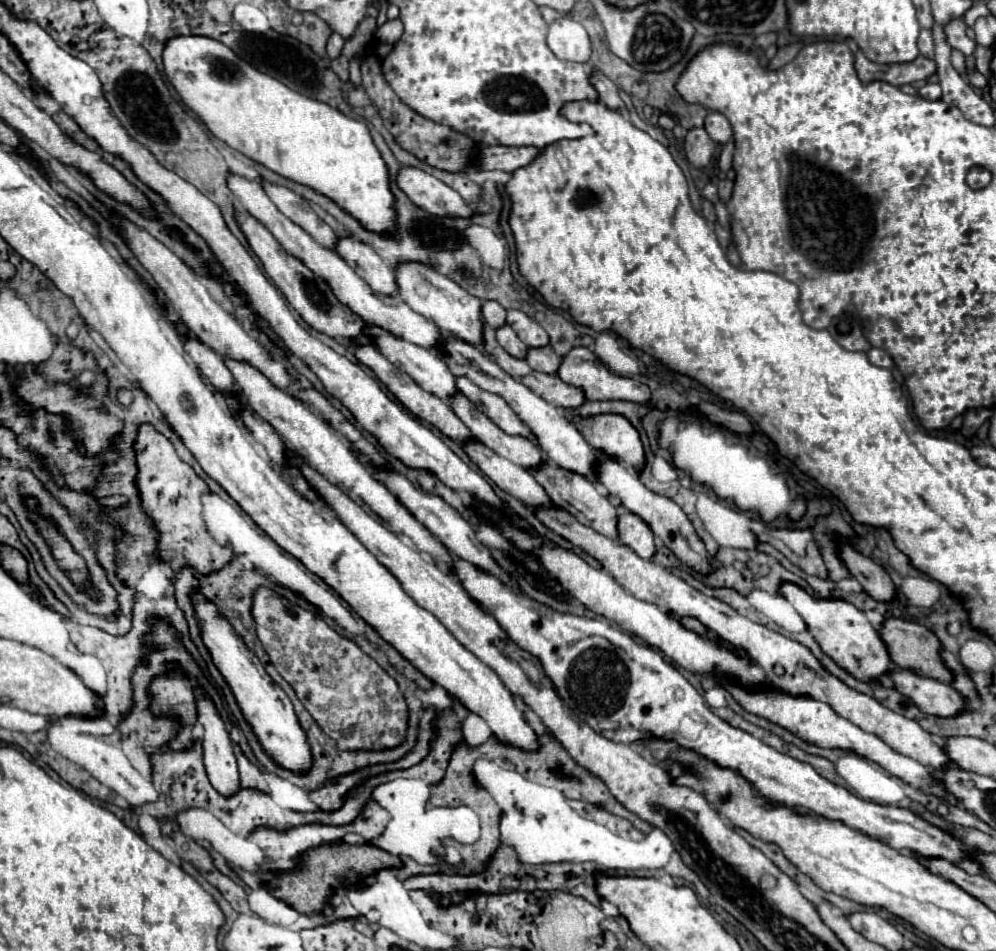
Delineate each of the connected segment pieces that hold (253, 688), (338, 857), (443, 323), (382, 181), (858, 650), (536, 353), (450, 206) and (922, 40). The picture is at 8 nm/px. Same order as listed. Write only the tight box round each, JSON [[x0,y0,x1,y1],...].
[[195,603,311,773],[265,843,401,913],[395,263,483,345],[163,35,395,231],[781,583,891,681],[527,345,561,375],[397,167,473,217],[917,29,933,59]]

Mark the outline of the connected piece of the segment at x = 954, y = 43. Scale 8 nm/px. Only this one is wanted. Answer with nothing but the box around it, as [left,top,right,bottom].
[945,19,977,57]

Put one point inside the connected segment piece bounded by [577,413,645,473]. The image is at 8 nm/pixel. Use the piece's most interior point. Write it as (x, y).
(613, 435)

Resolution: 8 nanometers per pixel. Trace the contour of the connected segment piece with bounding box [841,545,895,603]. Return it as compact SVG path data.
M851 545L841 547L841 559L845 561L851 575L859 579L865 593L869 593L873 599L883 601L883 603L893 601L895 585L893 585L891 577L887 575L887 571L881 565L877 565L869 557L857 553Z

